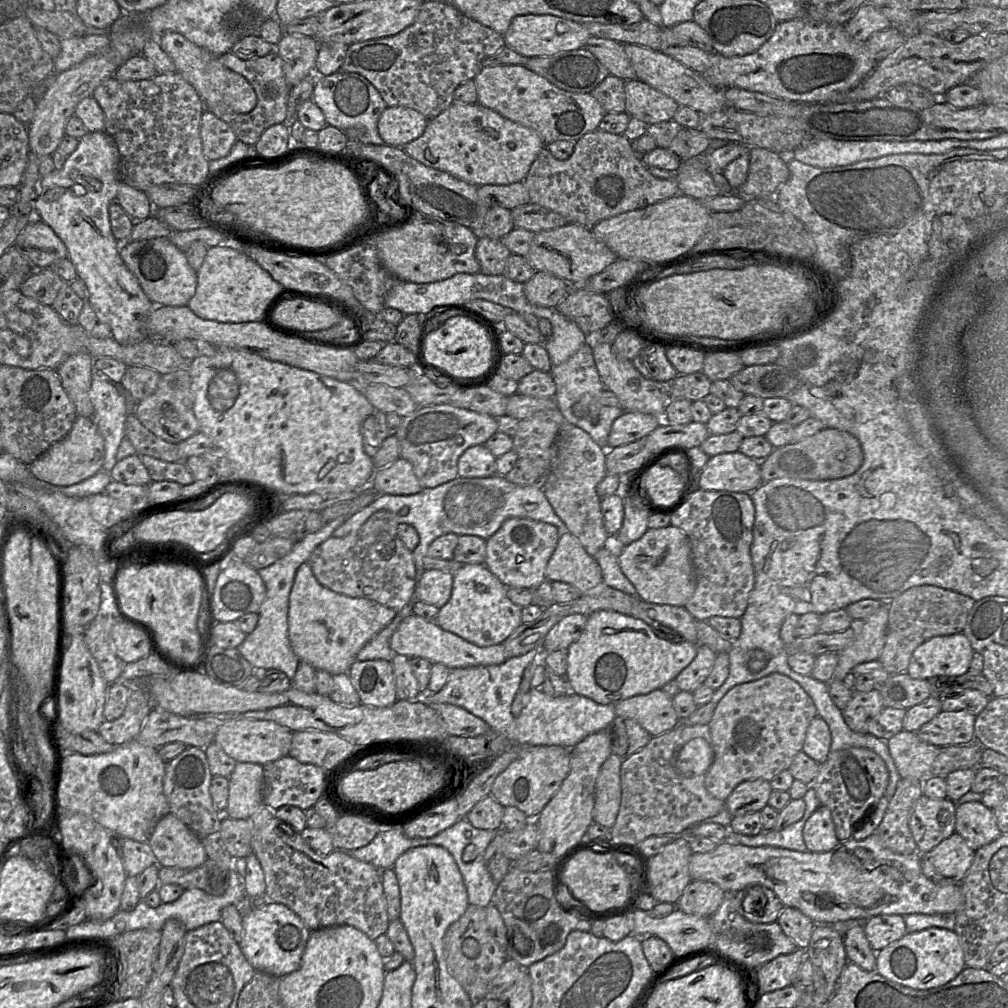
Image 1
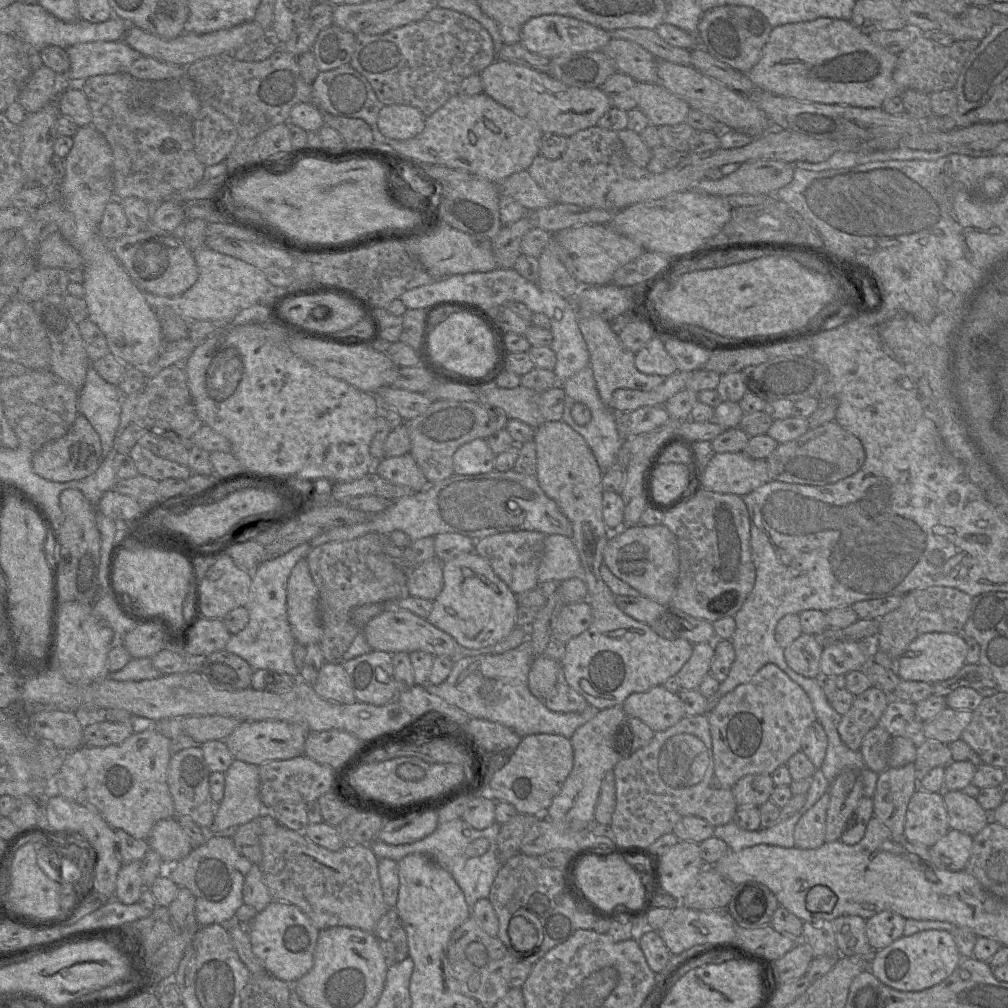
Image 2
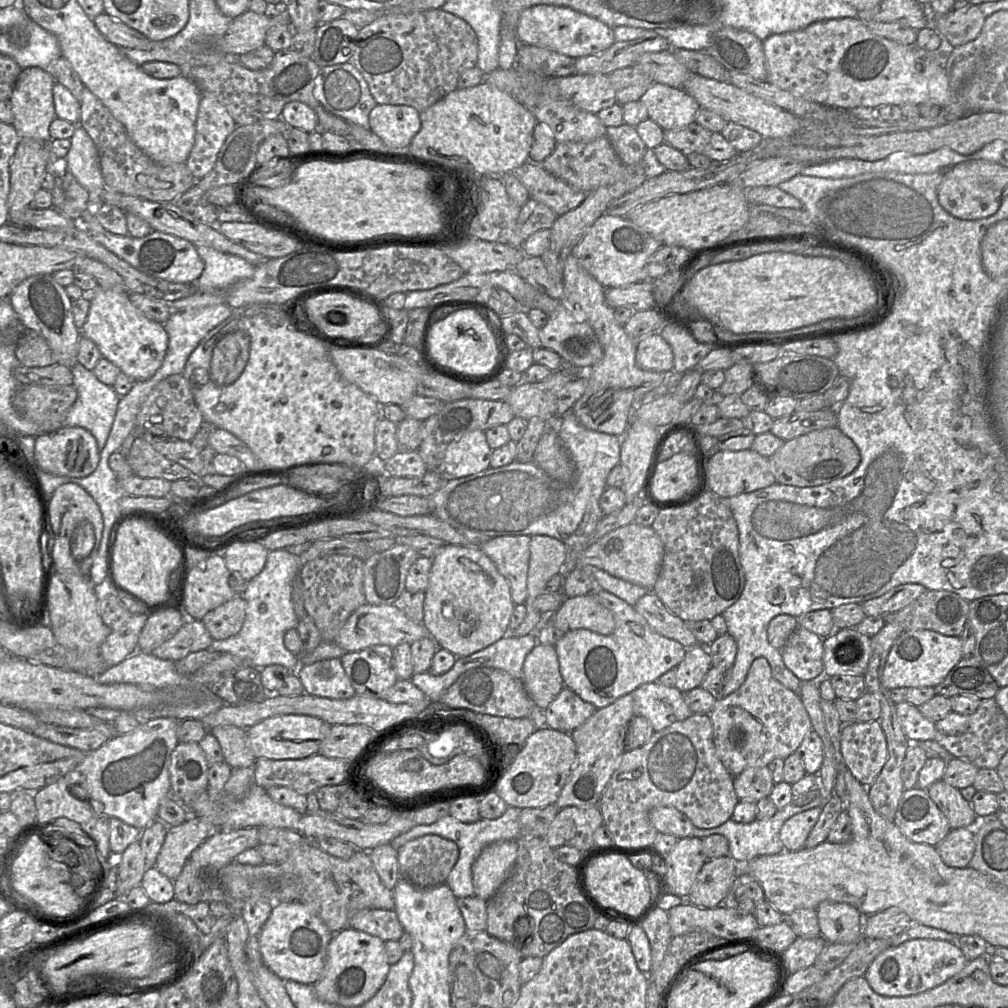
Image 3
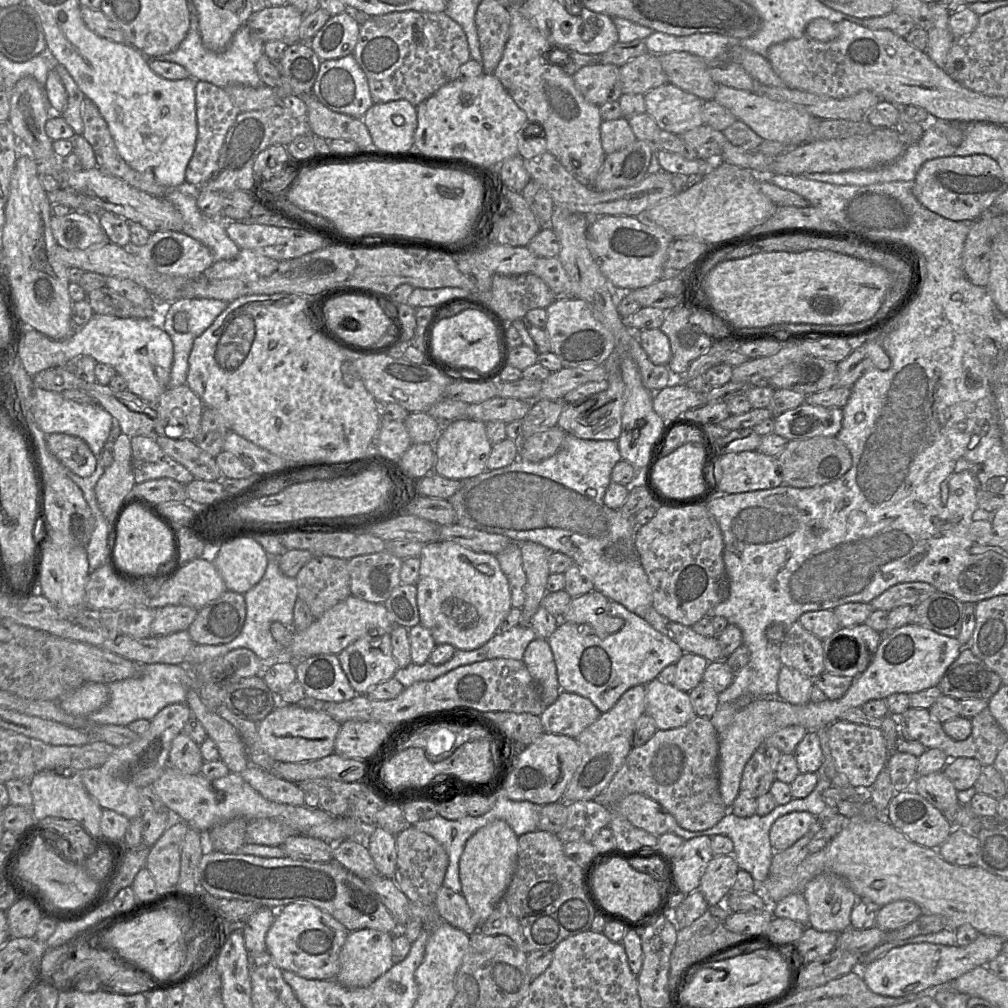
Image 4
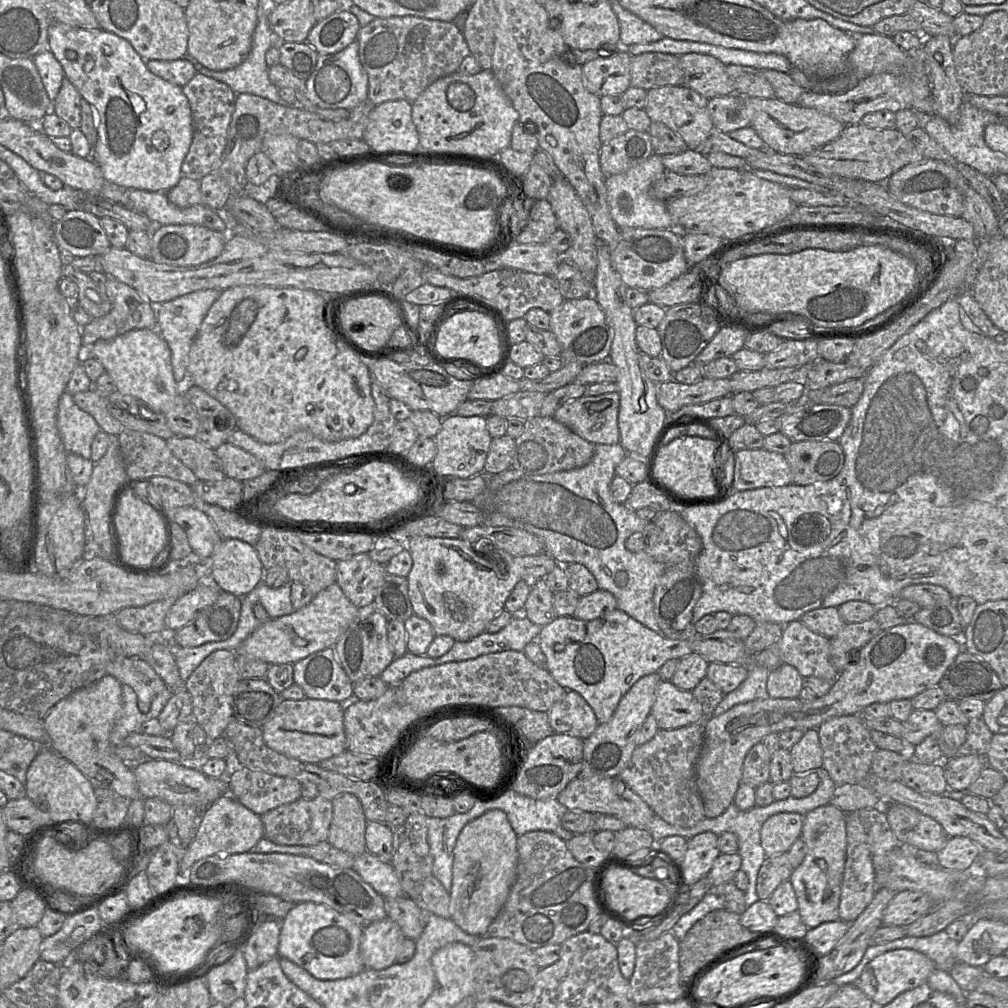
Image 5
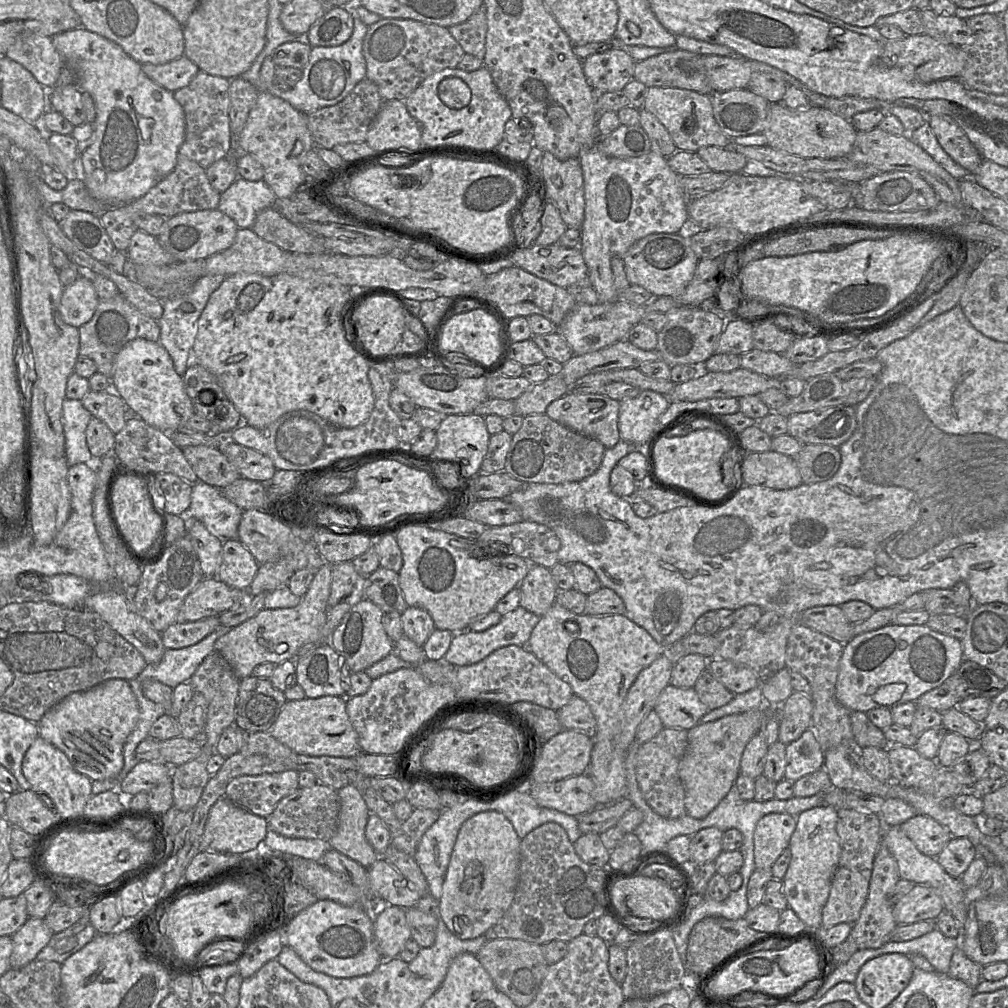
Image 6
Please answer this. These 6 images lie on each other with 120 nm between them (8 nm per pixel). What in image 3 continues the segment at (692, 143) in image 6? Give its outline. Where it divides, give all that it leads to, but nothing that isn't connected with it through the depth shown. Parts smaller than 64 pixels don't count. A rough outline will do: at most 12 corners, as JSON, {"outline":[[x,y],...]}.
{"outline":[[653,83],[639,99],[664,131],[693,122],[699,103]]}

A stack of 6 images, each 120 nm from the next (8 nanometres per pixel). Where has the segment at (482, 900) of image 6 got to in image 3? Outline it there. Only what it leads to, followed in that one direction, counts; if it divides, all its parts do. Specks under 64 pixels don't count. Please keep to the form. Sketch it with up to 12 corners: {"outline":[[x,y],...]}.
{"outline":[[517,840],[487,845],[472,866],[488,901],[509,877]]}

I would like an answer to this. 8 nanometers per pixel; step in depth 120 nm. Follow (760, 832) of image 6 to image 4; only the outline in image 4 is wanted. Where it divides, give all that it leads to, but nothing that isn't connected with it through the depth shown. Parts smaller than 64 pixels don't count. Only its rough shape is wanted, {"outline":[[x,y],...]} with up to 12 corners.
{"outline":[[807,811],[780,816],[769,832],[775,852],[791,847],[814,828]]}

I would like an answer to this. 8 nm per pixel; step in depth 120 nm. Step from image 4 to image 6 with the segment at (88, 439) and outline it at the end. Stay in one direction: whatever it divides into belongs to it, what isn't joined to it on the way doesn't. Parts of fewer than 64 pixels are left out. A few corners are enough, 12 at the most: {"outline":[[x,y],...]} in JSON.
{"outline":[[65,398],[62,423],[70,466],[95,464],[86,441],[93,415]]}

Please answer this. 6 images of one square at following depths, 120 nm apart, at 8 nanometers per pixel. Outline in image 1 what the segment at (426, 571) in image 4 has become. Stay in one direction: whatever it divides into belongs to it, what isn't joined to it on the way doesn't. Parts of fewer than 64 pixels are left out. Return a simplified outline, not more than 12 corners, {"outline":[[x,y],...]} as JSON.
{"outline":[[485,564],[453,574],[436,624],[479,647],[503,643],[522,608]]}

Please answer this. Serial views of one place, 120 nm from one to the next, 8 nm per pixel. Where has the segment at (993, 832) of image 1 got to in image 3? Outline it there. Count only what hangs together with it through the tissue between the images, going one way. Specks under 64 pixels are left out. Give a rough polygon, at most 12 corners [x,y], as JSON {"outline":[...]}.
{"outline":[[938,780],[927,793],[951,829],[975,828],[980,819],[958,788]]}

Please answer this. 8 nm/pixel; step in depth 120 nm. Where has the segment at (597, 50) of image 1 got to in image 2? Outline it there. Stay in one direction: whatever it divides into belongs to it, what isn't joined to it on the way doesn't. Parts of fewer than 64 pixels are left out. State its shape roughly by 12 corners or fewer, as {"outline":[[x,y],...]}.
{"outline":[[611,39],[601,51],[618,72],[659,84],[657,58],[639,44]]}

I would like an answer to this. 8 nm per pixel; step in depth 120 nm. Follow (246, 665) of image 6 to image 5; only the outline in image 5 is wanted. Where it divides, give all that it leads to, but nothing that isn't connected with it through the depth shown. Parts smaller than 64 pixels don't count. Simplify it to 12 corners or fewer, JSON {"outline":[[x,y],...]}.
{"outline":[[337,583],[261,623],[234,651],[294,664],[359,614]]}

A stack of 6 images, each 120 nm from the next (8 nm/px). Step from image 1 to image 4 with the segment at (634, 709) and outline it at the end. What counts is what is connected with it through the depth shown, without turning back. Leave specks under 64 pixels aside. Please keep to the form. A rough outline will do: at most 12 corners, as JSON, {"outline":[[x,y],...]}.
{"outline":[[659,678],[646,685],[646,714],[660,730],[696,716],[689,693]]}

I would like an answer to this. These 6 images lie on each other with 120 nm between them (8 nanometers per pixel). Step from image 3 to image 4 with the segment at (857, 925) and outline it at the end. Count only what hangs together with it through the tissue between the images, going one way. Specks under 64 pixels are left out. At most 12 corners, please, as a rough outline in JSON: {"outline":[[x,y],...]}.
{"outline":[[820,874],[802,894],[808,926],[851,927],[859,898],[842,877]]}

